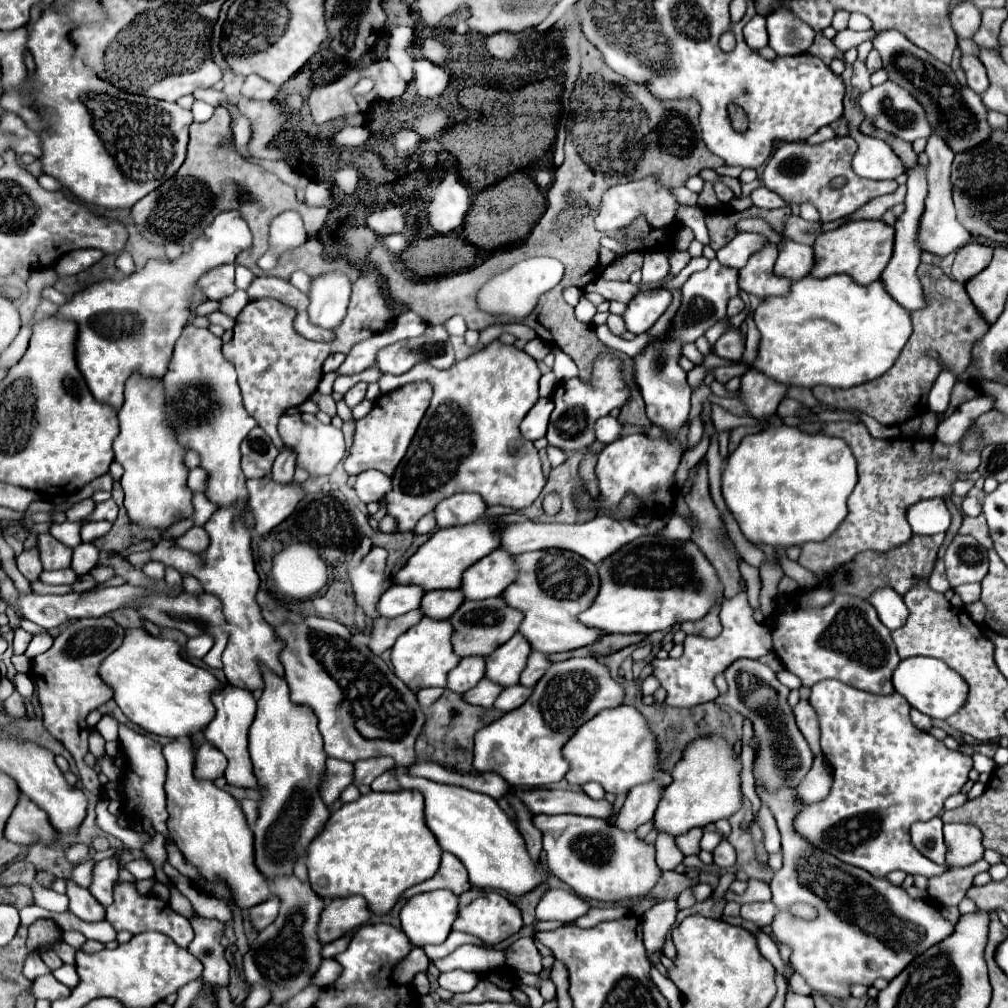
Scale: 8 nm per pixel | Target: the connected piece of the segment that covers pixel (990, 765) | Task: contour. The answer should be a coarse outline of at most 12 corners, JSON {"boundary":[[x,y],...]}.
{"boundary":[[975,753],[975,769],[979,773],[991,773],[995,761]]}

